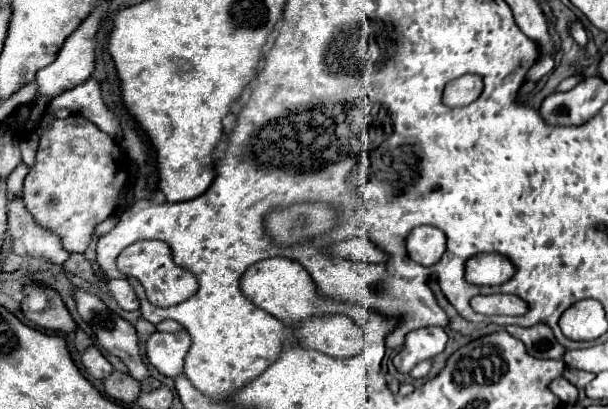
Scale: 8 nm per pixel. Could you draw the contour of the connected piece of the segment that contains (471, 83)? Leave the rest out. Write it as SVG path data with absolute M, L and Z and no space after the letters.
M463 75L455 81L451 81L445 87L443 93L443 101L449 103L449 107L459 107L459 105L467 105L471 103L475 97L479 97L481 93L481 77L479 75Z

